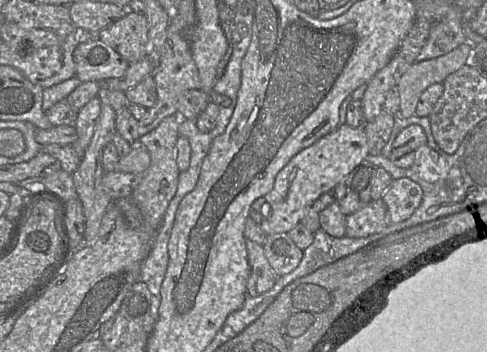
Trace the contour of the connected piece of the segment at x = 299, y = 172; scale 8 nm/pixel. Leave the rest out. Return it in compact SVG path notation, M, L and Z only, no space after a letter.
M339 125L311 146L296 154L277 174L273 189L264 196L269 205L260 224L268 235L288 233L297 226L322 194L333 191L368 156L368 141L363 128Z

